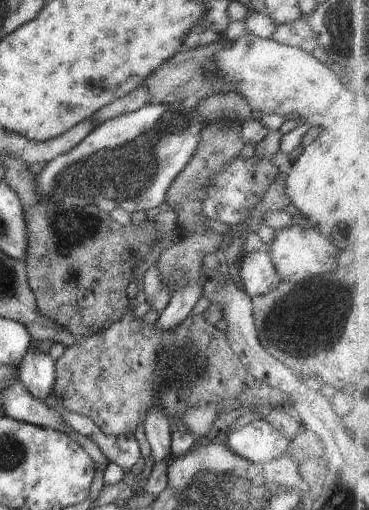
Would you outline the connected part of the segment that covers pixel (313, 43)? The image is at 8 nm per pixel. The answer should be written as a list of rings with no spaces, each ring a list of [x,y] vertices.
[[[301,18],[279,25],[272,40],[278,44],[296,47],[309,53],[319,47],[315,30]]]

